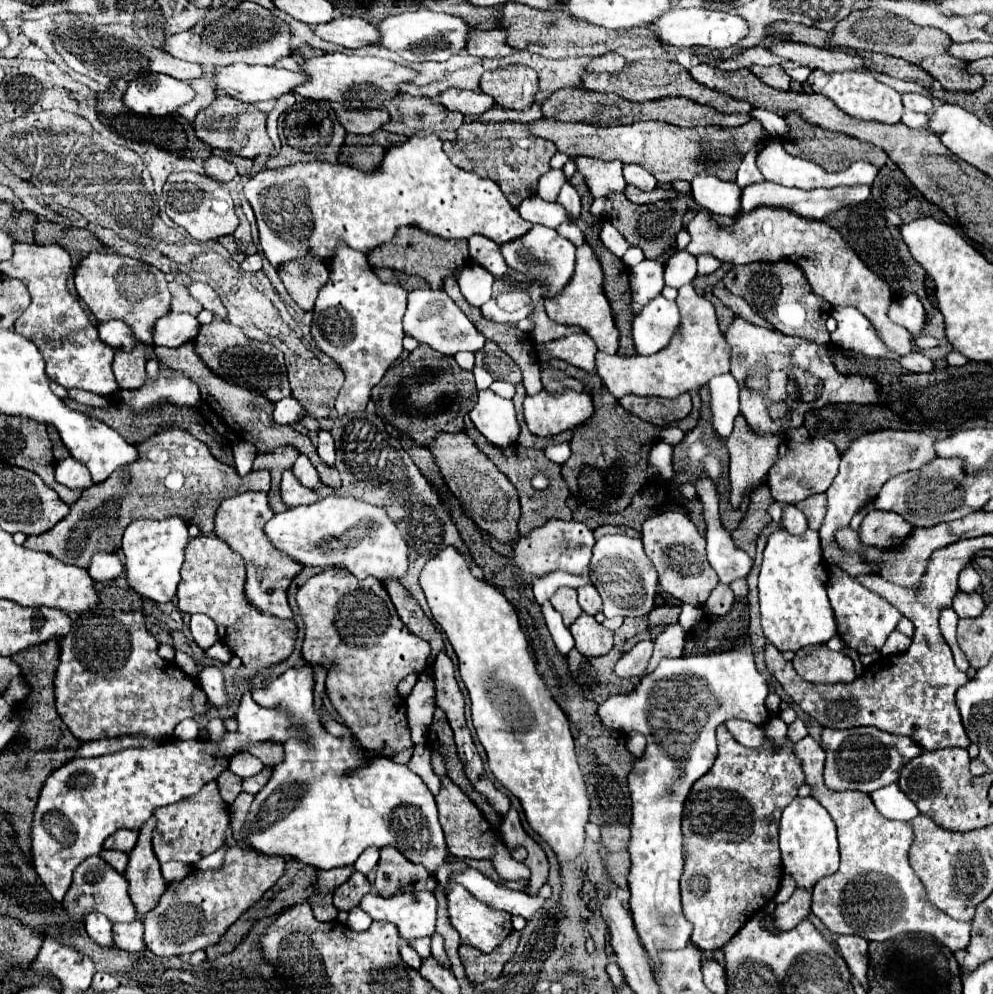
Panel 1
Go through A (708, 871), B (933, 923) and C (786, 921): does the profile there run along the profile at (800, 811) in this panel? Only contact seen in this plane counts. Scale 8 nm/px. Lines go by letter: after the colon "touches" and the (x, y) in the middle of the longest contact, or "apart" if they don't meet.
A: touches (778, 845)
B: touches (836, 838)
C: touches (793, 892)

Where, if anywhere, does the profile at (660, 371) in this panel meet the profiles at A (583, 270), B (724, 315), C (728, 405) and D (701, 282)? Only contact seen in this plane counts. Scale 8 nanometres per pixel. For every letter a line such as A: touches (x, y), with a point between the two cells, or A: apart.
A: touches (606, 353)
B: touches (715, 313)
C: touches (717, 375)
D: touches (696, 291)

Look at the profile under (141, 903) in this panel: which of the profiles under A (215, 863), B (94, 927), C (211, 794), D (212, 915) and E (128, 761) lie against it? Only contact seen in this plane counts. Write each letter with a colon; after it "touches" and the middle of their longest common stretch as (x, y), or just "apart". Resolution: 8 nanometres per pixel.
A: apart
B: apart
C: touches (151, 840)
D: touches (157, 901)
E: touches (144, 823)

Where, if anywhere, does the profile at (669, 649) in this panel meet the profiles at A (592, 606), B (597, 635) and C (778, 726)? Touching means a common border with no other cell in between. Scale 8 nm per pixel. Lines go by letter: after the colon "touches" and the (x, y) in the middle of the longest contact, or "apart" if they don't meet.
A: apart
B: apart
C: apart

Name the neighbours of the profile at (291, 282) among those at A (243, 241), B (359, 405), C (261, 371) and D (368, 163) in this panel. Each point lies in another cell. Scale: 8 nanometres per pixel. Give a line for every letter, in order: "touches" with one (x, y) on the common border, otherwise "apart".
A: apart
B: touches (322, 287)
C: apart
D: apart

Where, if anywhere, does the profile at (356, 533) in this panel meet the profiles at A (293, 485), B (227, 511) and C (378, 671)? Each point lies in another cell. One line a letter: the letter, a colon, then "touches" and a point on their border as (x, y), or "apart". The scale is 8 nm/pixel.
A: touches (303, 504)
B: touches (275, 546)
C: touches (353, 574)

